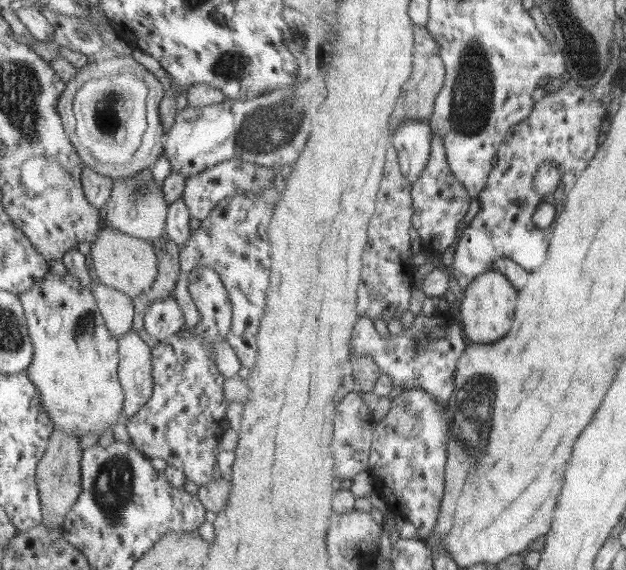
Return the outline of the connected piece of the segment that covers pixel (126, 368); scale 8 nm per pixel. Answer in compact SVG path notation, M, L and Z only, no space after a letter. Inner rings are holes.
M133 332L118 338L118 376L124 391L122 417L136 415L153 394L152 348Z

